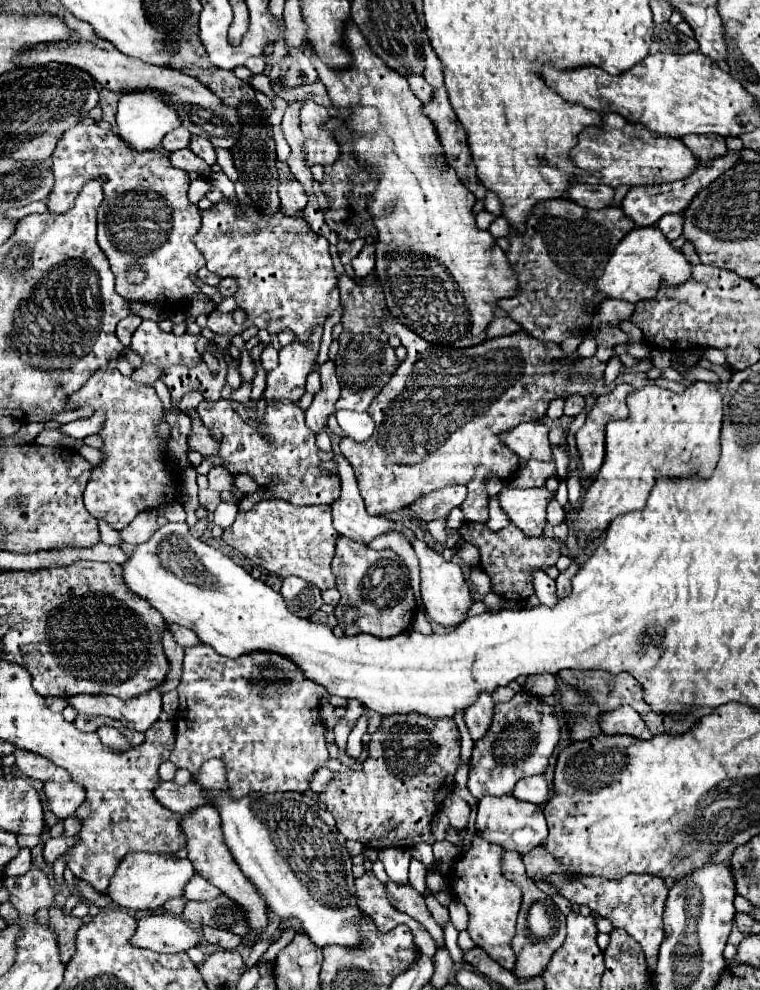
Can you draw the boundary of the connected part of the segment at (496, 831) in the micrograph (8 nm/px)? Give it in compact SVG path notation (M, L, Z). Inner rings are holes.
M483 796L483 800L479 800L475 830L487 842L499 844L505 850L515 850L519 854L531 852L531 848L541 846L543 840L547 838L547 822L541 806L531 802L521 802L515 796L499 796L499 798Z

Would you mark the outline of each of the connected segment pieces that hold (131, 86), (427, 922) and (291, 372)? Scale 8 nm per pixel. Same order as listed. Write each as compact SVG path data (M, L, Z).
M65 11L64 20L73 30L73 36L63 40L63 42L51 42L51 44L39 44L27 52L23 52L17 62L21 66L33 66L33 64L49 64L49 62L59 62L59 64L69 64L79 70L85 70L101 84L101 88L115 92L115 94L131 94L131 92L159 92L161 96L169 98L169 106L177 110L181 124L197 136L207 138L213 146L219 148L233 148L235 140L239 138L239 116L235 108L225 106L207 86L197 82L195 78L173 70L165 66L153 66L145 64L139 58L131 58L123 52L119 52L109 40L103 40L95 36L95 30L91 24L81 22L81 20L71 16L69 11Z
M389 882L385 888L387 888L389 902L399 912L405 912L407 916L421 922L425 926L425 930L433 936L437 948L443 948L443 928L429 914L427 906L425 906L425 900L423 900L423 894L419 894L411 886L399 886L399 884L393 884L393 882Z
M315 326L309 332L307 342L295 338L289 346L279 350L279 366L267 372L267 402L297 402L305 394L305 378L317 364L323 326Z

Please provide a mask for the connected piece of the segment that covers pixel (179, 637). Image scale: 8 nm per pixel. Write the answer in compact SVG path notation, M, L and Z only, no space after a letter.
M171 624L169 626L169 632L173 634L173 638L175 638L175 642L179 644L179 646L193 646L193 644L199 644L199 638L195 636L195 632L191 632L191 630L187 630L187 628L183 628L183 626L179 626L179 624Z

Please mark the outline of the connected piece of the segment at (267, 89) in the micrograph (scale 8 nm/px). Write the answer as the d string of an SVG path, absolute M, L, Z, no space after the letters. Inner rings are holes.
M257 74L257 76L251 76L251 80L249 80L249 84L255 88L255 90L261 90L261 92L265 92L269 98L275 98L275 92L273 92L273 88L271 88L271 84L269 84L269 78L265 76L265 74Z

